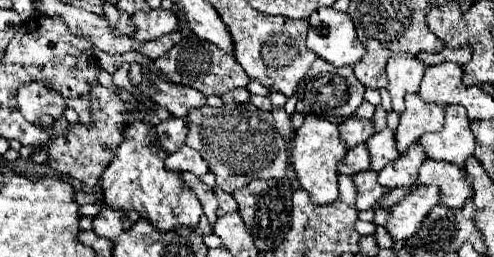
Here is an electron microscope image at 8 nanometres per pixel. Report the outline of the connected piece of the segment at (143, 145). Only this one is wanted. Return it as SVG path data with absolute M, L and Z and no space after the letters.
M136 120L126 126L122 142L114 160L100 178L102 200L116 210L136 210L142 218L148 218L158 230L172 230L176 226L196 228L202 216L202 206L196 194L184 184L180 172L172 172L164 166L164 150L156 140L154 124Z

